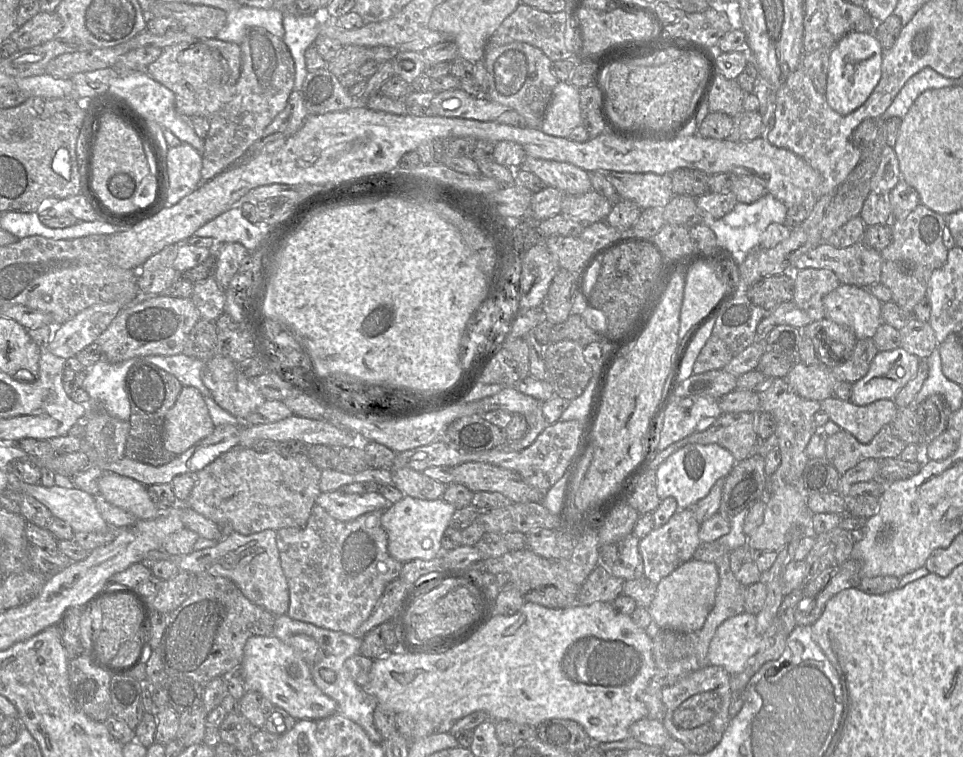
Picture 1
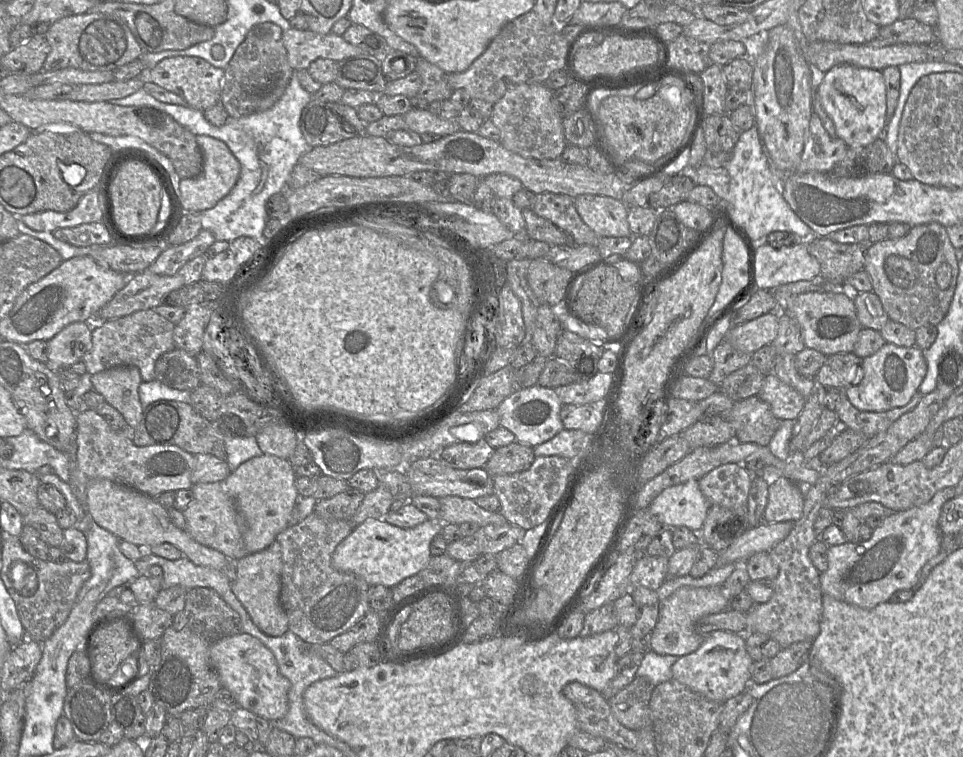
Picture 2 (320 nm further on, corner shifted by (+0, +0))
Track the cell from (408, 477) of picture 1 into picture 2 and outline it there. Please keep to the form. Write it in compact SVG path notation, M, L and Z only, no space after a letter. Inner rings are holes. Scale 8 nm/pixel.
M458 496L438 498L440 502L440 521L443 524L460 525L464 522L476 523L479 527L504 525L506 518L500 512L491 512L479 507L474 500Z

